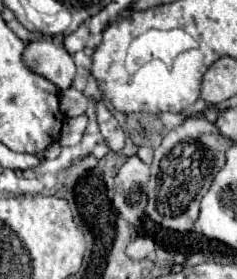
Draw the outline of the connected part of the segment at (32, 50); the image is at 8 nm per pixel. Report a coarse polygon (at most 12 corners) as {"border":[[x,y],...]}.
{"border":[[51,39],[27,43],[23,63],[61,91],[71,87],[75,63]]}

